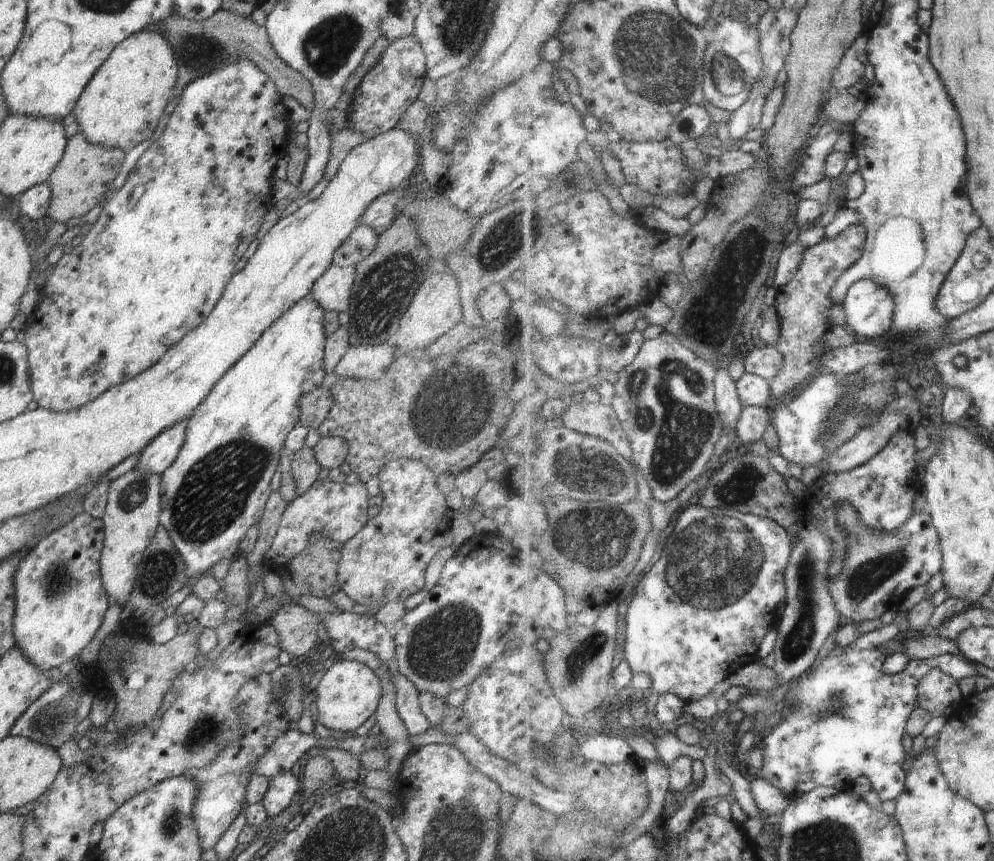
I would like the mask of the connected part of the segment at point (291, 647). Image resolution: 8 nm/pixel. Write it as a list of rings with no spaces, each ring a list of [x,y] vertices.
[[[282,604],[269,622],[278,632],[282,651],[286,650],[294,657],[313,653],[314,646],[319,642],[320,618],[300,604]]]

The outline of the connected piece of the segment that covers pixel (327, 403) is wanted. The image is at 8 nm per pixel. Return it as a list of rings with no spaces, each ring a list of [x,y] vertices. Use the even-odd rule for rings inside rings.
[[[324,387],[302,396],[299,400],[301,424],[309,429],[318,429],[328,417],[333,404],[332,398],[331,392]]]

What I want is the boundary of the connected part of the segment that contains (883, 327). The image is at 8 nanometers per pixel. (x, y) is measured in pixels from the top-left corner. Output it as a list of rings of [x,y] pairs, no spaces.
[[[860,279],[842,302],[847,324],[858,338],[881,338],[892,331],[896,302],[888,288],[872,279]]]

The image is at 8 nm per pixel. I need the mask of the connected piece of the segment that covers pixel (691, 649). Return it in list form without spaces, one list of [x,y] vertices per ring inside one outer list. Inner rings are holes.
[[[689,504],[681,509],[682,513],[678,518],[674,532],[667,539],[662,557],[655,565],[648,570],[640,579],[634,589],[634,598],[626,614],[627,637],[625,644],[626,659],[634,673],[647,673],[652,681],[652,689],[660,696],[667,693],[678,694],[687,703],[701,701],[720,684],[727,681],[734,673],[742,668],[759,662],[760,644],[766,640],[768,632],[781,619],[778,606],[780,602],[787,601],[787,570],[790,566],[795,546],[789,530],[772,518],[763,518],[753,513],[742,513],[735,510],[710,509],[698,504]]]

